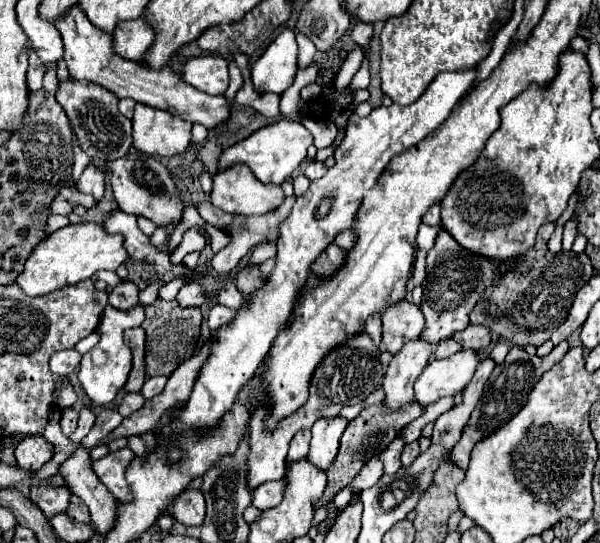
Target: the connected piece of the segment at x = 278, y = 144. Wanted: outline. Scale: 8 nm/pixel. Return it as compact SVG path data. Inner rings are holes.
M283 118L275 124L263 126L257 132L253 132L249 138L237 142L235 146L227 148L219 160L219 168L229 168L231 164L247 164L253 174L265 182L265 184L281 184L283 180L287 180L291 176L291 172L305 160L307 156L307 148L313 144L313 136L309 134L307 128L303 128L301 124Z

